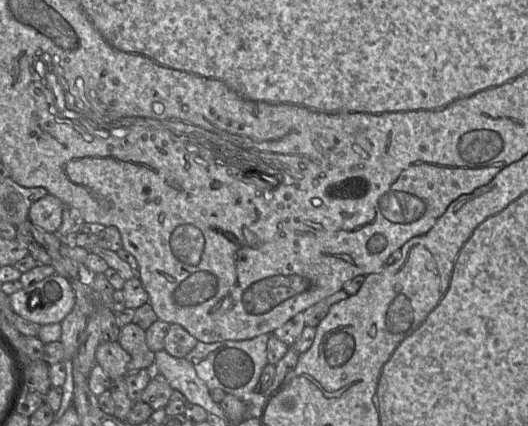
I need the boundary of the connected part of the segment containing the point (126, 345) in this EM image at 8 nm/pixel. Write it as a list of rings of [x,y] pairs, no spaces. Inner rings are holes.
[[[134,323],[123,326],[117,342],[130,356],[128,373],[141,369],[153,371],[155,353],[149,349],[145,331],[141,327]]]

